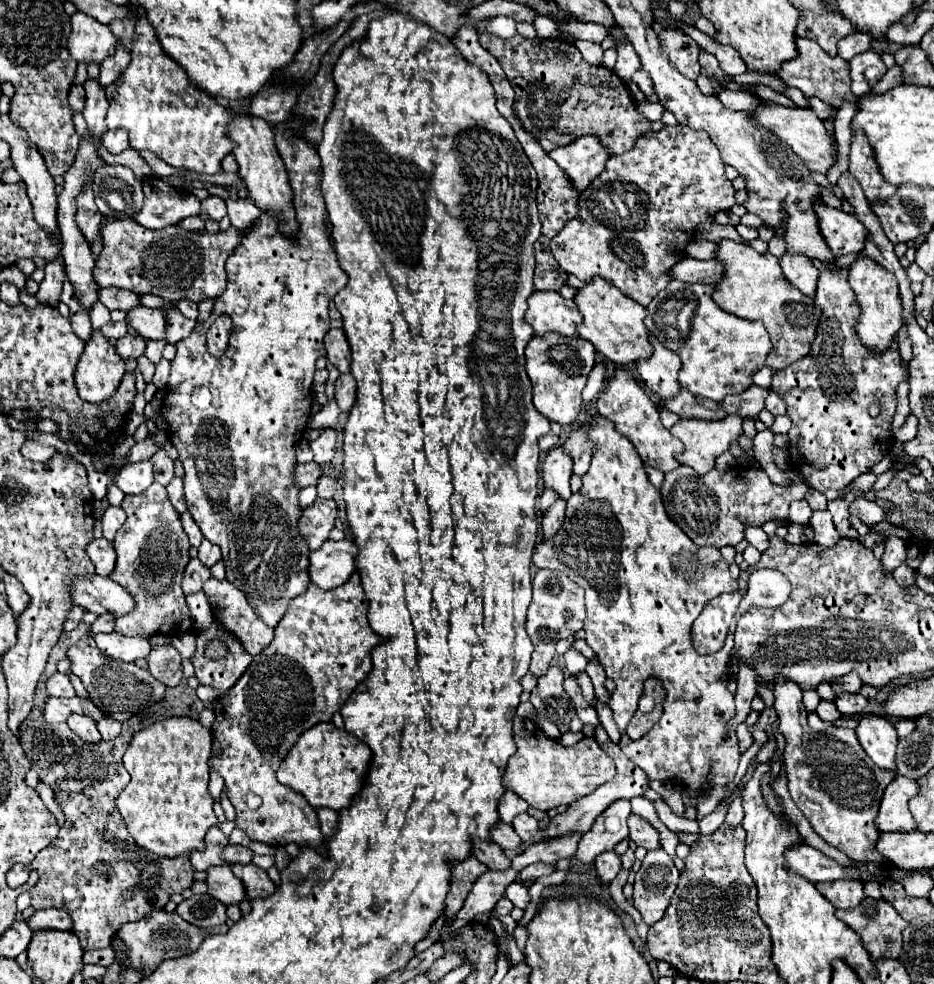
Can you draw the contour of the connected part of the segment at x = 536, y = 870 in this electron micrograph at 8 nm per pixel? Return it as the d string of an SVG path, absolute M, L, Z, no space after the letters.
M536 862L536 864L530 864L530 866L526 866L518 876L520 876L520 880L524 878L540 878L540 876L548 876L548 874L552 874L552 872L556 872L556 864L544 864L544 862Z

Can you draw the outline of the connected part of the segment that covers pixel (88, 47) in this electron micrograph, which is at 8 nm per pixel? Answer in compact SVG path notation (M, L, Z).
M76 12L72 16L72 34L68 38L68 50L76 62L84 64L102 64L104 58L116 52L116 38L112 36L110 28L98 24L90 16Z

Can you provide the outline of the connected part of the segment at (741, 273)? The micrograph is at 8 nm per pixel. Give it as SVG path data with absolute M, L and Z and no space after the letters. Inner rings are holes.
M720 240L716 260L724 266L724 274L722 280L714 284L712 300L728 314L744 320L764 322L772 340L772 352L766 358L766 366L772 370L784 370L796 360L804 358L810 352L810 344L816 334L820 308L814 306L812 298L796 292L796 288L784 280L778 258L770 252L758 254L752 246L746 244Z

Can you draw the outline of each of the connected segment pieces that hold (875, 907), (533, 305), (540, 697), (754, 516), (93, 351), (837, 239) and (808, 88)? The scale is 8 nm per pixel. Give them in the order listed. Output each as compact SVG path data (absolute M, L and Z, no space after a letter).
M864 898L858 906L848 908L848 910L836 910L836 916L848 926L852 928L860 938L862 938L862 946L868 950L870 958L876 962L880 958L898 958L900 954L900 940L902 940L902 932L908 926L908 922L896 912L896 908L886 902L886 900L876 900L876 898Z
M534 290L528 298L524 320L534 328L534 334L540 336L550 330L564 336L576 336L576 326L582 322L582 316L574 300L566 300L558 292Z
M550 666L546 676L538 678L538 684L530 694L530 702L538 710L538 714L554 722L556 726L570 724L570 720L576 716L576 708L572 700L568 700L562 682L564 682L562 670L558 666Z
M746 468L744 476L738 478L736 472L708 472L704 476L688 476L684 488L680 488L680 470L666 474L660 488L662 502L668 516L682 528L684 534L692 538L696 546L736 546L744 538L748 526L762 526L768 520L788 520L788 508L794 500L802 500L808 492L804 484L778 486L766 472Z
M94 330L74 374L80 398L90 404L102 404L116 394L124 374L124 360L116 356L114 346L102 336L102 332Z
M822 200L814 202L814 212L818 216L820 234L832 254L850 254L864 248L864 236L868 232L864 232L860 220L852 214L832 208Z
M796 36L796 50L798 50L798 56L792 60L786 60L778 70L778 78L782 82L794 88L800 88L806 96L818 96L822 102L834 108L840 108L842 100L856 102L856 98L850 94L850 74L848 74L846 60L842 60L840 56L828 56L816 42L800 36Z

